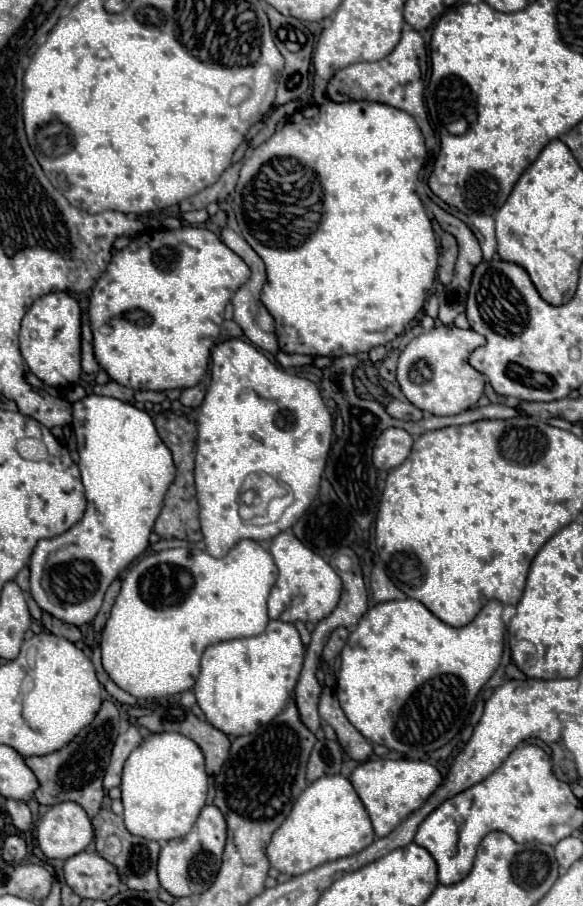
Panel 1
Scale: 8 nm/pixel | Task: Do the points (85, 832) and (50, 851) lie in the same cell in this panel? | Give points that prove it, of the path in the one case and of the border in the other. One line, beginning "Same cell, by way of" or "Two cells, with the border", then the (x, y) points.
Same cell, by way of (80, 842)

